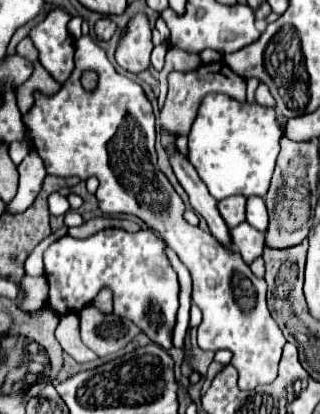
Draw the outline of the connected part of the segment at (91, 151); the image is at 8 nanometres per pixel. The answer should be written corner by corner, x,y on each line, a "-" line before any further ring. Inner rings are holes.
84,35
76,41
76,69
70,79
62,85
62,89
52,95
36,95
36,103
28,115
24,115
24,125
28,127
36,151
44,161
46,173
56,177
80,177
88,179
96,175
100,179
100,187
96,191
100,209
104,213
130,213
140,217
152,231
160,235
160,239
176,251
180,261
188,267
192,275
192,303
198,305
202,311
202,323
198,327
198,345
202,349
218,351
228,349
232,351
232,365
238,369
238,387
242,391
250,391
258,385
272,383
278,373
278,363
282,355
282,347
286,343
280,327
272,319
266,307
266,283
264,279
256,277
250,267
242,261
236,249
224,247
210,231
202,231
200,227
188,225
184,219
184,201
174,191
166,175
156,165
156,129
154,129
154,113
148,97
144,95
142,87
120,75
112,63
108,61
102,47
98,47
90,35
-
84,71
98,73
98,85
92,91
86,91
80,85
80,75

